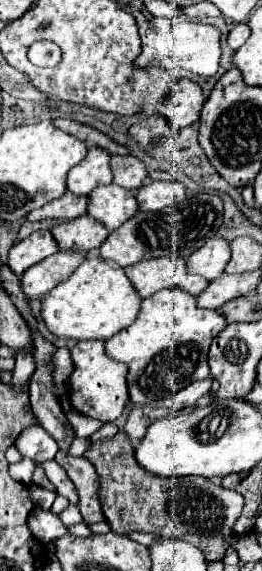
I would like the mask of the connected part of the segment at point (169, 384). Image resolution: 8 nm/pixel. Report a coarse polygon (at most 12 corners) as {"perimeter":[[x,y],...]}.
{"perimeter":[[175,286],[105,350],[145,404],[209,378],[225,326]]}

